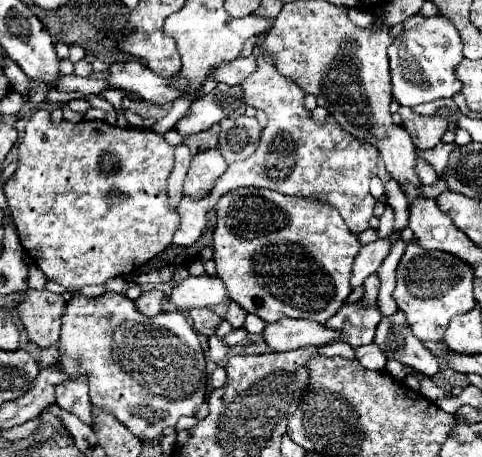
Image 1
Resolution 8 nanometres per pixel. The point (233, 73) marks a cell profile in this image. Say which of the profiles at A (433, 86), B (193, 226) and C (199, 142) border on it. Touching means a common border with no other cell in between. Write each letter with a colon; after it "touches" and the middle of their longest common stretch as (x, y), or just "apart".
A: apart
B: touches (252, 70)
C: apart

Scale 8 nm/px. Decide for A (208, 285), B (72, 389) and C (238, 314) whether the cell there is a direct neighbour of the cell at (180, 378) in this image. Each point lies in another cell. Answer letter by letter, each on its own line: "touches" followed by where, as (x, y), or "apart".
A: touches (177, 309)
B: touches (87, 386)
C: apart

